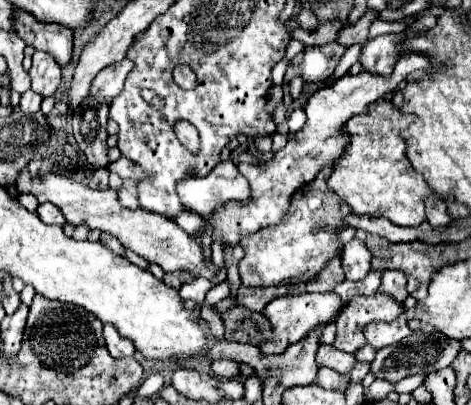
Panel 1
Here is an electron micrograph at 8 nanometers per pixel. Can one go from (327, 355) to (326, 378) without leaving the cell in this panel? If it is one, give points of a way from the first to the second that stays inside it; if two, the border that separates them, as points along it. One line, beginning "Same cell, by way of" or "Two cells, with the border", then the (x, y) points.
Two cells, with the border (319, 367), (331, 368), (332, 370), (335, 370), (336, 372), (338, 372), (338, 374), (341, 374), (342, 376), (350, 377)

